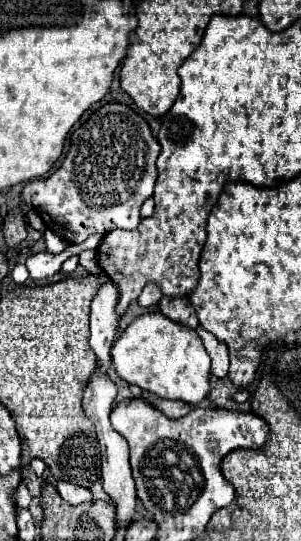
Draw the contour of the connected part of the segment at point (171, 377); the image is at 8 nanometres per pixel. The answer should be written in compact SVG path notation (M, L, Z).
M160 312L138 316L122 332L112 346L112 364L122 380L154 392L160 398L198 404L210 390L210 356L206 354L202 340L194 330L164 318Z

